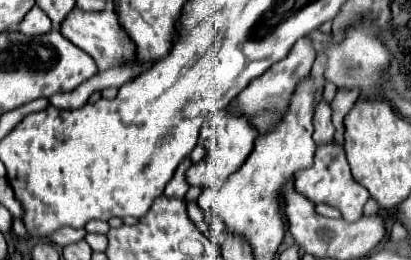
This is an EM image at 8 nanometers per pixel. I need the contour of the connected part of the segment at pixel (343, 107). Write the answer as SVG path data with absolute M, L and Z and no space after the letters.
M337 89L335 99L331 101L331 109L333 109L333 125L337 127L335 133L335 141L339 145L343 145L343 117L349 113L349 109L353 107L353 103L359 99L359 89Z

